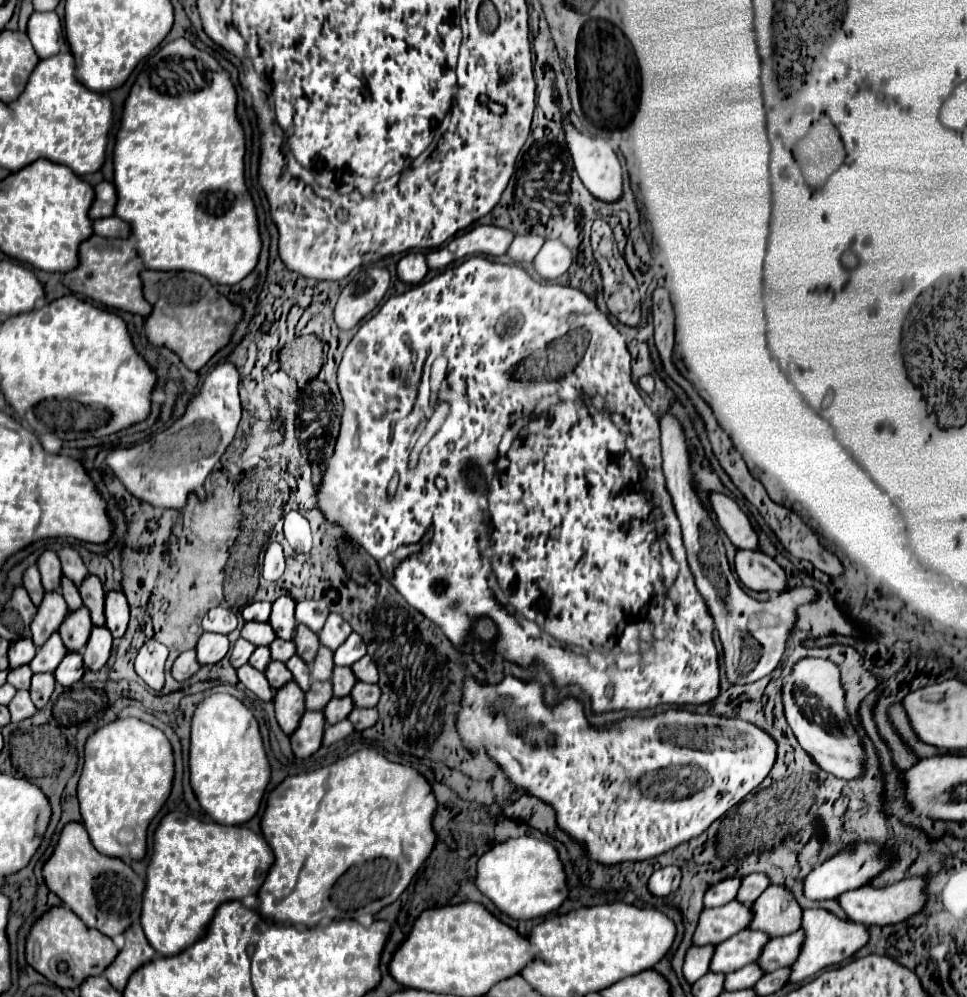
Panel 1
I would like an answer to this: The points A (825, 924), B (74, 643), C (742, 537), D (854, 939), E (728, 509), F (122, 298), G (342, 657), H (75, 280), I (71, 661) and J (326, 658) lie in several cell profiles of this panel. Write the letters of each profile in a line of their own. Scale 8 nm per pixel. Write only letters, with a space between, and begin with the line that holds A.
A D
B
C E
F H
G
I
J

